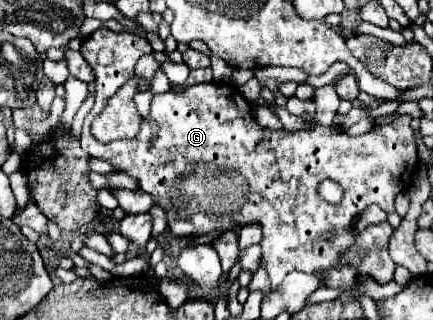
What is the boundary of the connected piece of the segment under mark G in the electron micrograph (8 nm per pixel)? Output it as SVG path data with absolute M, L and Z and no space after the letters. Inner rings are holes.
M97 29L91 37L87 37L81 45L81 55L85 61L91 65L95 73L95 105L91 113L85 117L83 123L83 133L81 133L81 147L91 155L101 161L107 161L113 165L115 173L125 173L133 179L137 179L139 189L149 193L159 205L165 215L167 215L167 227L173 237L197 237L197 235L211 235L215 229L217 231L237 231L235 227L245 227L245 225L259 225L263 231L261 239L261 267L267 271L271 289L277 291L281 281L285 279L287 273L291 271L303 271L303 273L319 273L323 277L325 287L341 289L347 291L355 285L357 281L357 269L351 263L343 263L345 251L355 245L357 233L353 229L355 217L371 203L377 203L383 211L395 211L393 201L395 195L407 185L405 175L409 171L409 161L411 161L411 177L413 177L413 167L417 169L417 145L413 143L413 129L411 129L411 117L409 115L399 115L393 123L389 125L375 125L371 131L363 135L349 135L343 129L333 129L325 125L311 125L311 129L301 129L301 131L273 131L263 125L259 125L251 113L249 103L243 99L237 87L227 85L227 83L201 83L187 87L179 93L167 91L167 93L155 93L151 101L151 119L157 123L157 133L151 133L149 121L145 119L141 123L141 129L137 137L133 139L119 139L113 143L99 143L93 139L89 125L95 119L95 115L101 113L101 109L107 103L107 97L111 97L125 81L135 79L135 63L139 57L145 53L151 53L151 45L143 35L135 33L115 33L109 29ZM197 161L209 161L209 165L229 165L229 169L237 169L245 181L249 181L249 197L245 197L245 205L237 205L237 209L213 209L213 213L185 213L181 205L177 205L177 181L175 177L181 177L187 173L189 165L197 165ZM321 179L333 179L337 181L345 197L339 205L329 205L317 197L317 185Z

